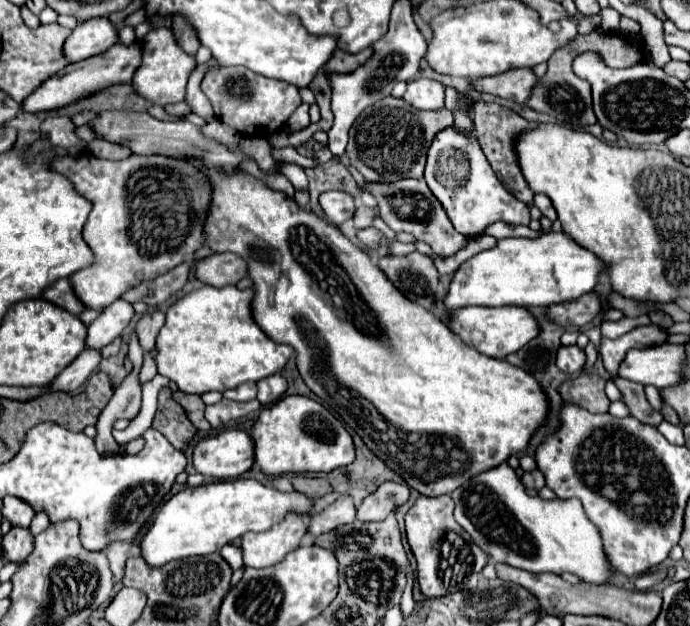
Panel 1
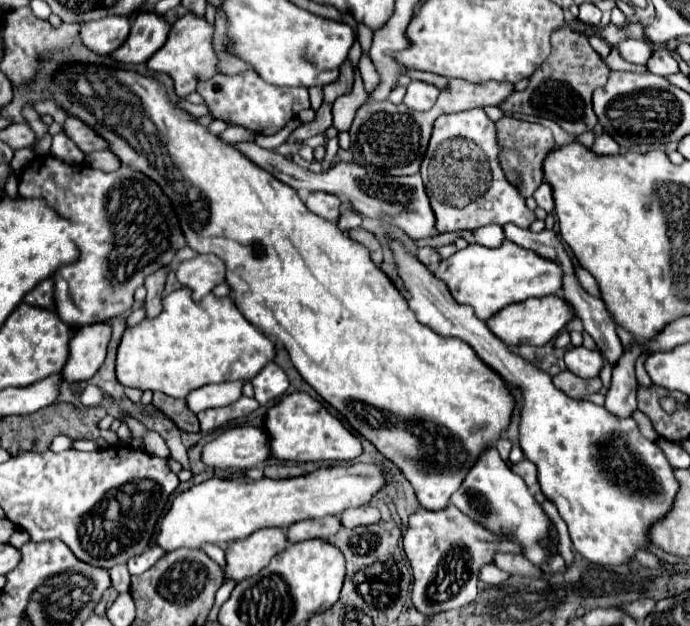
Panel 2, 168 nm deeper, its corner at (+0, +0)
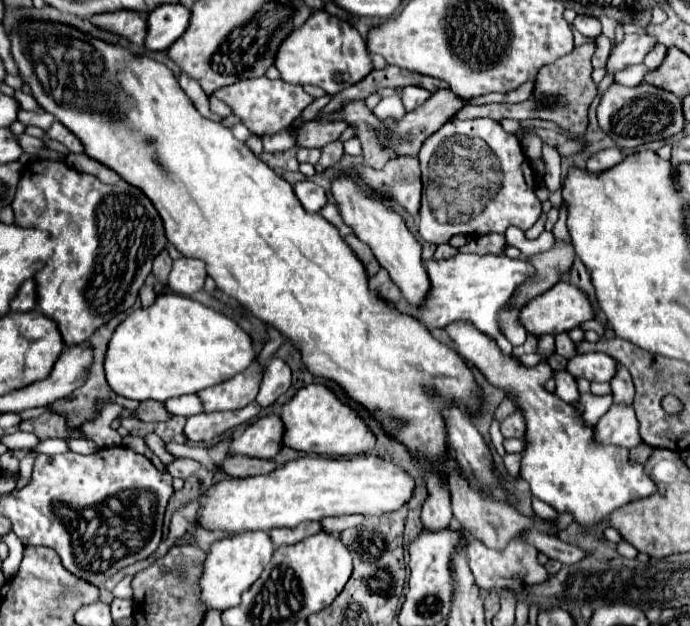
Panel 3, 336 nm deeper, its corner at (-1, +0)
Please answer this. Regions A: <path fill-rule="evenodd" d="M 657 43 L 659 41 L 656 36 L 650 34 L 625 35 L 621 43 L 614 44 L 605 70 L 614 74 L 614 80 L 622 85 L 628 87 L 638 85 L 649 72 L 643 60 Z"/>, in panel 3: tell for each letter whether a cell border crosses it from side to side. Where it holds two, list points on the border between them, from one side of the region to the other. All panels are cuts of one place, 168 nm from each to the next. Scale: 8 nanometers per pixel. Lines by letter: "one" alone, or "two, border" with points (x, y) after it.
A: two, border (642, 62), (625, 65), (614, 74)

